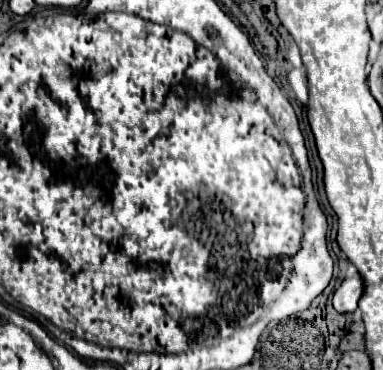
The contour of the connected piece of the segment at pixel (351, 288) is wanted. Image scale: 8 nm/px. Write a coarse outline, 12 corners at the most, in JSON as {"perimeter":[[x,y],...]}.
{"perimeter":[[360,275],[348,277],[334,293],[338,313],[354,313],[362,295]]}

